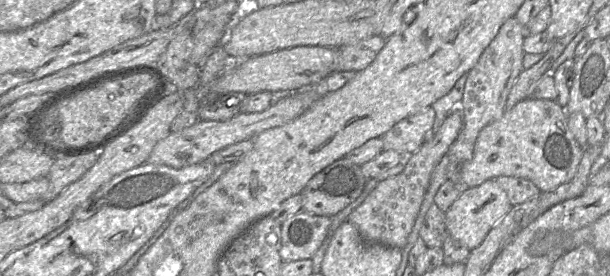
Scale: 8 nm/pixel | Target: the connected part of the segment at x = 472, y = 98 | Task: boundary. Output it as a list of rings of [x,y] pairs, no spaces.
[[[515,17],[509,18],[483,51],[475,66],[468,72],[463,96],[459,104],[463,121],[462,129],[446,153],[448,157],[448,180],[459,181],[459,169],[464,162],[472,157],[479,132],[483,127],[498,119],[506,110],[508,94],[523,71],[523,43],[526,35],[528,35],[527,29]]]

